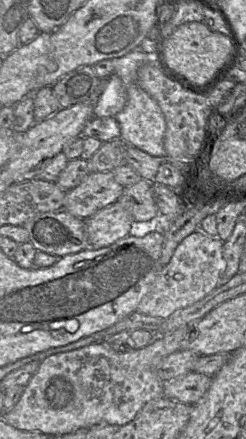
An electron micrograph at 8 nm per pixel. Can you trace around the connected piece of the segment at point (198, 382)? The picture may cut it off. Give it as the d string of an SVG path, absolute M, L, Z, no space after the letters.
M189 372L183 376L164 381L164 396L180 403L194 405L208 391L213 377L202 373Z

